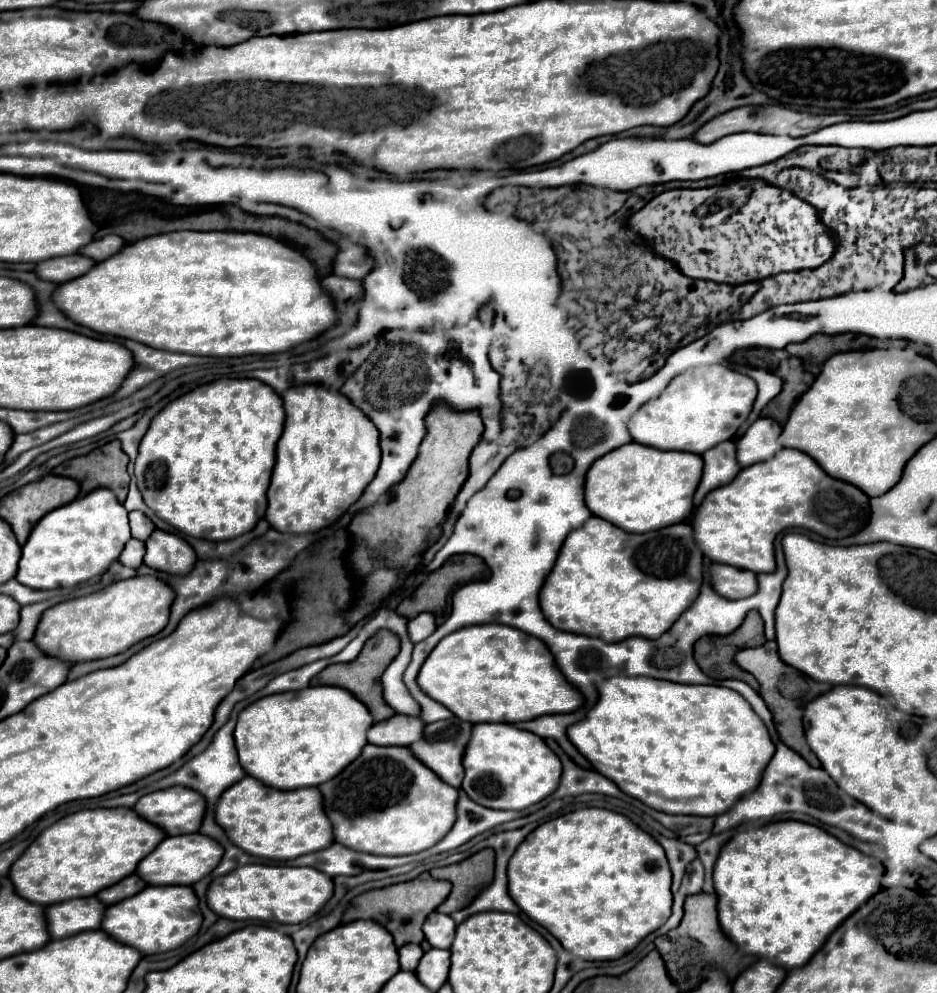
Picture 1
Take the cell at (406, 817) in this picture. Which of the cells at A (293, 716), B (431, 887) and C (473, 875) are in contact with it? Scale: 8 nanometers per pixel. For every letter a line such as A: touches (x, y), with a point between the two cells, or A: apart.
A: touches (344, 768)
B: apart
C: apart

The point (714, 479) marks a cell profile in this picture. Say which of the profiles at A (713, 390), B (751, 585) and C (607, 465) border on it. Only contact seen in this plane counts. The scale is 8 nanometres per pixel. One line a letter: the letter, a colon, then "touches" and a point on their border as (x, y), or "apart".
A: touches (715, 445)
B: apart
C: touches (699, 481)

